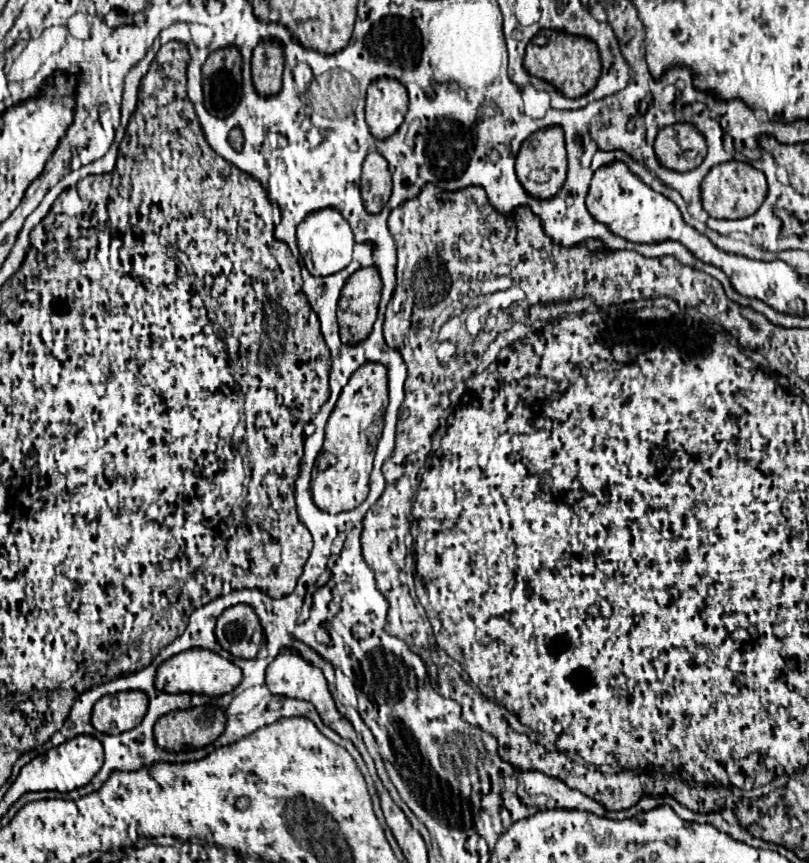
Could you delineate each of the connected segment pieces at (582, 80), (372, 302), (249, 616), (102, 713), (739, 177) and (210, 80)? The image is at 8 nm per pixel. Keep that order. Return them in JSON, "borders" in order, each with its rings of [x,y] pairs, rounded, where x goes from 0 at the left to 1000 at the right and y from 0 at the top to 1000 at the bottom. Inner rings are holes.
{"borders":[[[[672,34],[670,41],[675,41],[680,45],[677,52],[667,54],[660,48],[655,48],[650,54],[648,78],[653,80],[653,85],[663,87],[667,92],[675,92],[700,112],[719,112],[729,103],[734,103],[734,98],[742,89],[742,82],[744,82],[742,61],[739,61],[737,50],[724,43],[717,43],[717,41],[705,41],[705,38],[682,36],[682,34]]],[[[462,307],[445,309],[445,314],[440,314],[440,319],[423,333],[418,374],[425,397],[443,397],[457,388],[467,363],[470,337],[472,328]]],[[[294,699],[274,708],[267,722],[269,745],[289,761],[311,764],[326,743],[326,731],[319,713],[309,701]]],[[[148,801],[129,805],[114,824],[114,840],[124,849],[148,852],[166,845],[180,829],[183,805],[178,801]]],[[[897,187],[880,194],[873,207],[868,210],[868,238],[875,249],[885,254],[917,254],[934,247],[942,233],[947,231],[947,224],[949,214],[944,200],[917,187]]],[[[294,54],[267,57],[250,78],[255,126],[267,136],[282,136],[299,112],[299,64]]]]}

